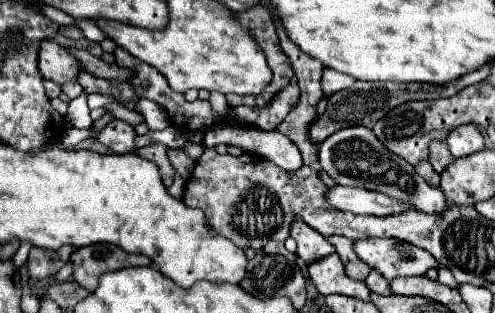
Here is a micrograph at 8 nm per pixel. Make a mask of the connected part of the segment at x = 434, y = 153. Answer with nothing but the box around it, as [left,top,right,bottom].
[429,140,455,172]

